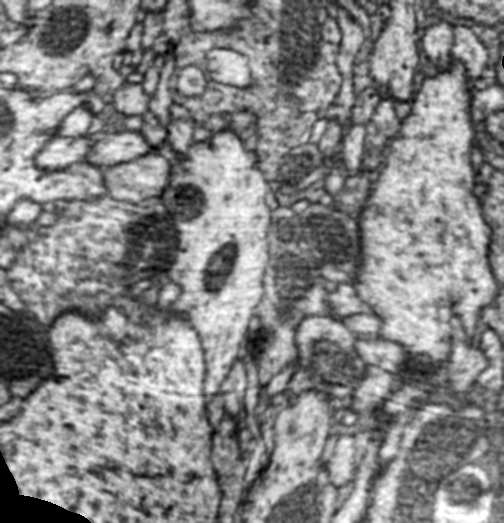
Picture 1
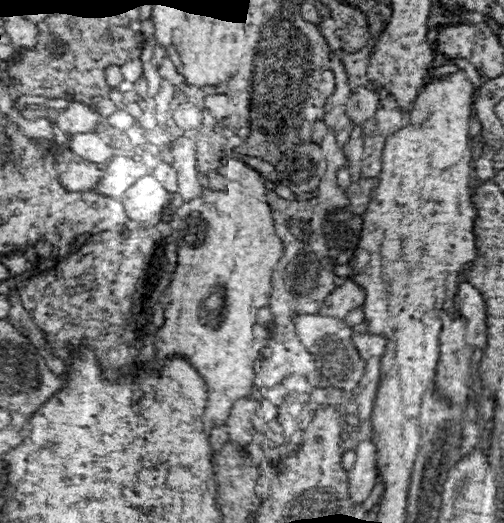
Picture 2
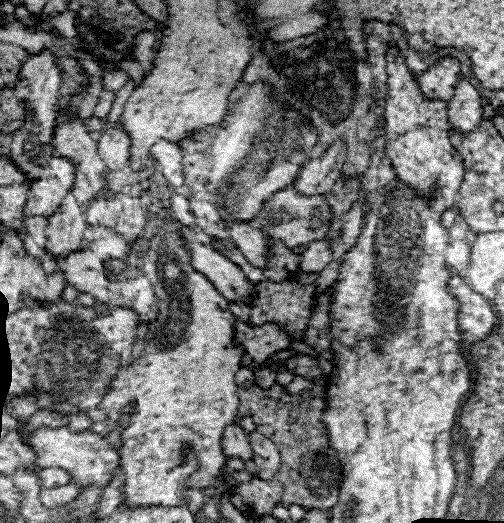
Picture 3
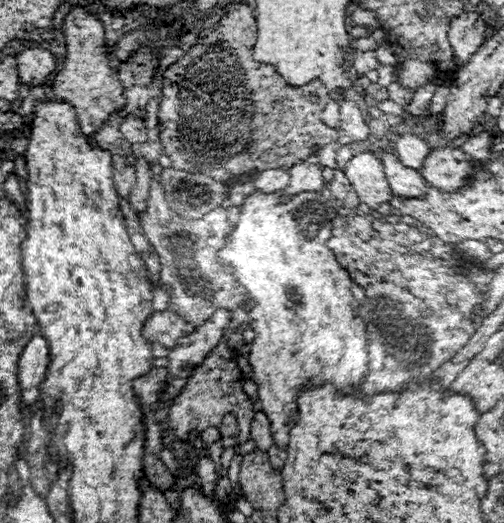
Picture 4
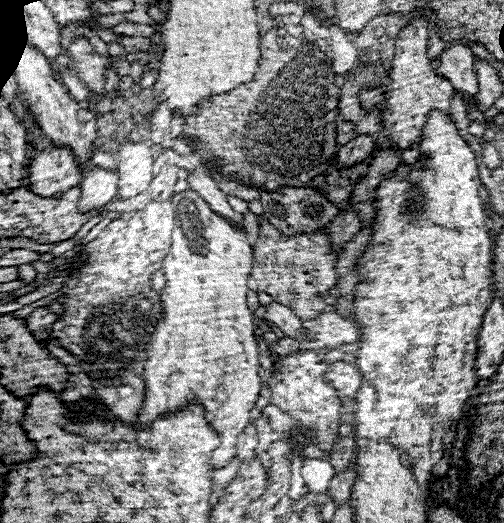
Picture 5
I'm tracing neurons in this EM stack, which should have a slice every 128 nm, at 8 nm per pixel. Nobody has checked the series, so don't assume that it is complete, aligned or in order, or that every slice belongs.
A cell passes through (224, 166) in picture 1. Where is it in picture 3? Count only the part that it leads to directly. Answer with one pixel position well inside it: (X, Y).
(180, 393)

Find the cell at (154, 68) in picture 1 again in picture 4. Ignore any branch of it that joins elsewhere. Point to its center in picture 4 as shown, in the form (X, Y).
(352, 128)

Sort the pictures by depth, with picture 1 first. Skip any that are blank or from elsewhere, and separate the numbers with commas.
1, 2, 4, 5, 3

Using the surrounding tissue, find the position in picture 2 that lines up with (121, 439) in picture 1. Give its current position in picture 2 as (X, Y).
(116, 444)

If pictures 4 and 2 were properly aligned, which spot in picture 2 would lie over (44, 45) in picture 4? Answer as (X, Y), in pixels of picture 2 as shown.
(446, 29)

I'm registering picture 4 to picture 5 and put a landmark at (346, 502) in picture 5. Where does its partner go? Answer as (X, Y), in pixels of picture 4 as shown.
(164, 513)

